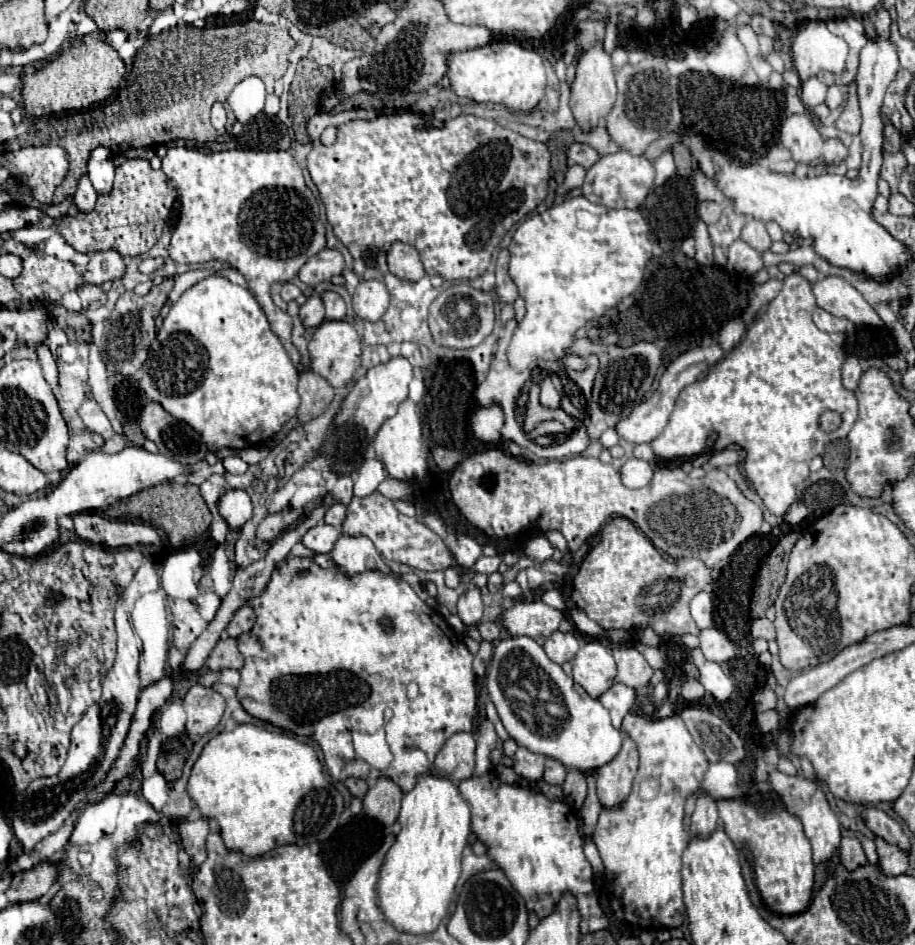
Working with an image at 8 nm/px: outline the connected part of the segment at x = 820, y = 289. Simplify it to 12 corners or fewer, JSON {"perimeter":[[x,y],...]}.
{"perimeter":[[839,276],[813,284],[817,306],[853,324],[883,326],[871,304]]}

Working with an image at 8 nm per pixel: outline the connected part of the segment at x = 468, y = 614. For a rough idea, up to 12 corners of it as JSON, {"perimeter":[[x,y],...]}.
{"perimeter":[[477,588],[459,596],[457,610],[465,626],[483,616],[481,592]]}

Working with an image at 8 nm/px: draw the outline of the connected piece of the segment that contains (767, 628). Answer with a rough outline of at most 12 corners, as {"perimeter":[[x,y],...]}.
{"perimeter":[[767,618],[752,621],[752,638],[773,640],[775,626]]}

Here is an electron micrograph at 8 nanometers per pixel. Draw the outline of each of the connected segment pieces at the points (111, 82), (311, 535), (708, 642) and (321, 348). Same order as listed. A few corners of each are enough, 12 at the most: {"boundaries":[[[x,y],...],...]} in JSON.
{"boundaries":[[[103,32],[23,76],[25,116],[109,98],[125,64]],[[319,522],[303,544],[317,554],[329,554],[339,528]],[[717,628],[701,630],[701,650],[707,660],[735,658],[735,646]],[[325,320],[307,344],[311,370],[333,388],[363,372],[361,340]]]}

